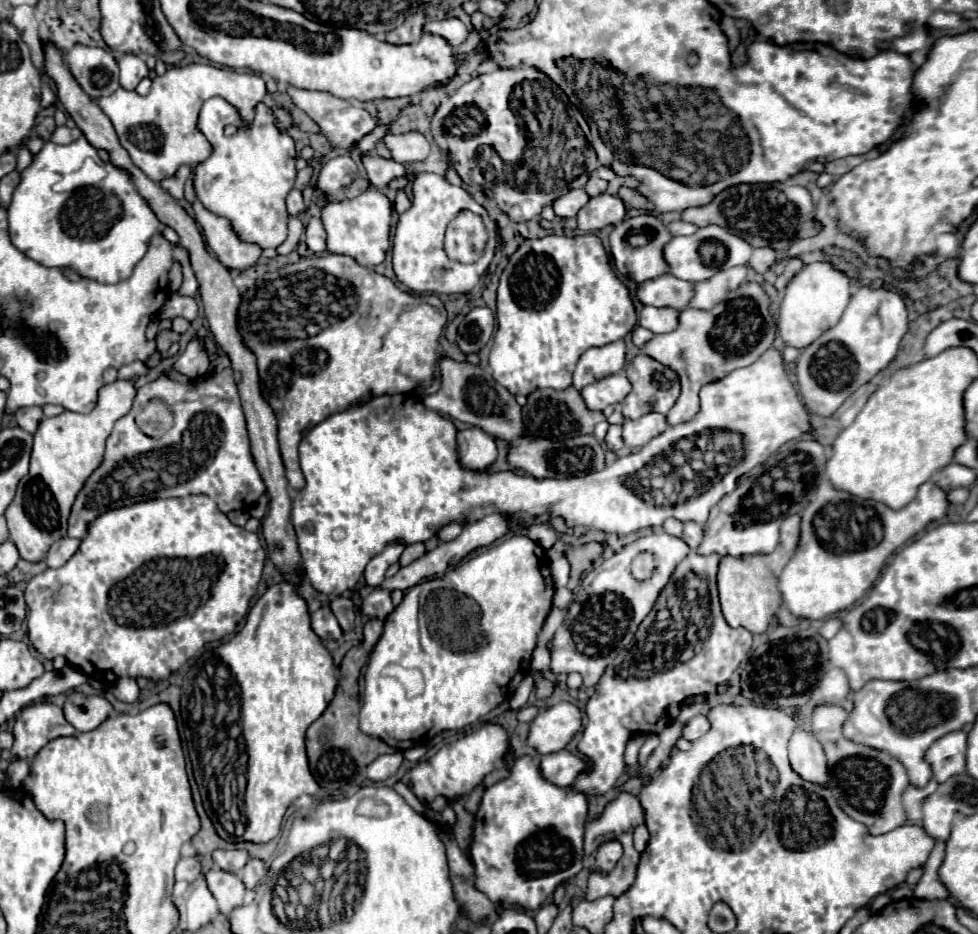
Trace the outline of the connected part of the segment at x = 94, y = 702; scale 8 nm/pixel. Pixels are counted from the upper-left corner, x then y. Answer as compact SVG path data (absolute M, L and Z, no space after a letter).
M80 692L68 694L62 710L68 722L76 728L76 732L90 732L98 728L114 712L112 704L106 698Z

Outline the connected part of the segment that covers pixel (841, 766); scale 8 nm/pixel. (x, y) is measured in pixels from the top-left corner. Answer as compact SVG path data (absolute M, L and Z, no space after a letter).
M824 704L814 710L812 732L822 744L828 758L830 782L828 788L834 792L838 806L854 820L866 824L870 834L886 834L906 822L906 812L902 806L902 792L910 784L908 774L896 758L884 754L882 750L872 750L870 746L856 744L842 734L842 724L848 712L834 704Z

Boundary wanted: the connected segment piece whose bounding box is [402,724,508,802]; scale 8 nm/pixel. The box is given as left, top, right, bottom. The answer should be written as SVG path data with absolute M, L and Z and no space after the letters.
M484 724L476 732L458 738L446 746L442 746L430 762L420 762L414 770L410 770L402 782L412 782L414 794L424 800L432 802L436 796L466 796L472 788L476 788L486 774L494 770L494 764L502 760L502 756L508 752L508 732L498 724Z

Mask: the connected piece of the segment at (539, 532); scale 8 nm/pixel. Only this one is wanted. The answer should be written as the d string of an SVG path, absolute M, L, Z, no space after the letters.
M544 518L544 520L546 520L544 524L530 524L530 526L526 528L526 534L528 534L534 542L538 542L542 548L548 550L548 548L556 542L556 530L550 528L548 518Z

